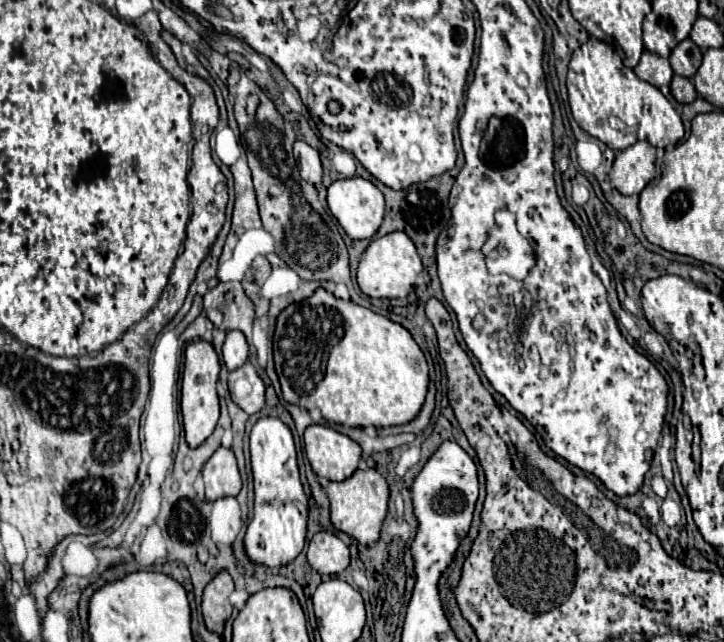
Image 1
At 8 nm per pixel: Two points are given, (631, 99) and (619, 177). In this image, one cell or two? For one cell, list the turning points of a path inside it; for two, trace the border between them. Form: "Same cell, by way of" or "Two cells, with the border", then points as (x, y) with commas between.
Two cells, with the border (616, 153), (622, 151), (622, 149), (627, 149), (636, 141), (648, 140), (657, 149), (659, 154)

